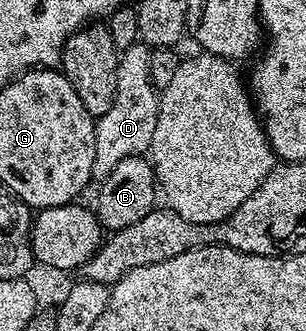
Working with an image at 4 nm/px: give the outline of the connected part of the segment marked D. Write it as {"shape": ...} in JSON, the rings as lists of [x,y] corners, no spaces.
{"shape":[[[138,41],[126,50],[129,52],[129,63],[125,63],[125,71],[116,71],[121,75],[116,75],[115,99],[111,109],[96,120],[95,156],[92,165],[94,180],[107,178],[111,170],[127,157],[144,154],[154,137],[160,96],[150,80],[150,67],[145,67],[145,63],[141,63],[141,75],[133,75],[133,67],[137,67],[137,59],[141,59],[141,48],[144,45]]]}

